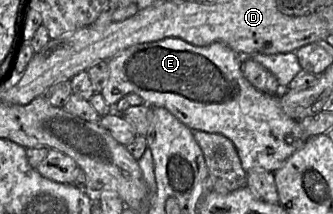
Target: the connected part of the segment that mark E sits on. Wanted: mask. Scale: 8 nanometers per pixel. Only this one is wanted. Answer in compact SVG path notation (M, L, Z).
M168 37L129 47L108 62L109 78L100 94L109 105L115 106L127 94L135 93L143 98L144 104L166 108L193 131L221 134L234 144L246 172L265 170L274 174L310 138L300 121L284 113L279 95L265 94L249 83L241 70L241 56L221 42L196 46L180 38Z

